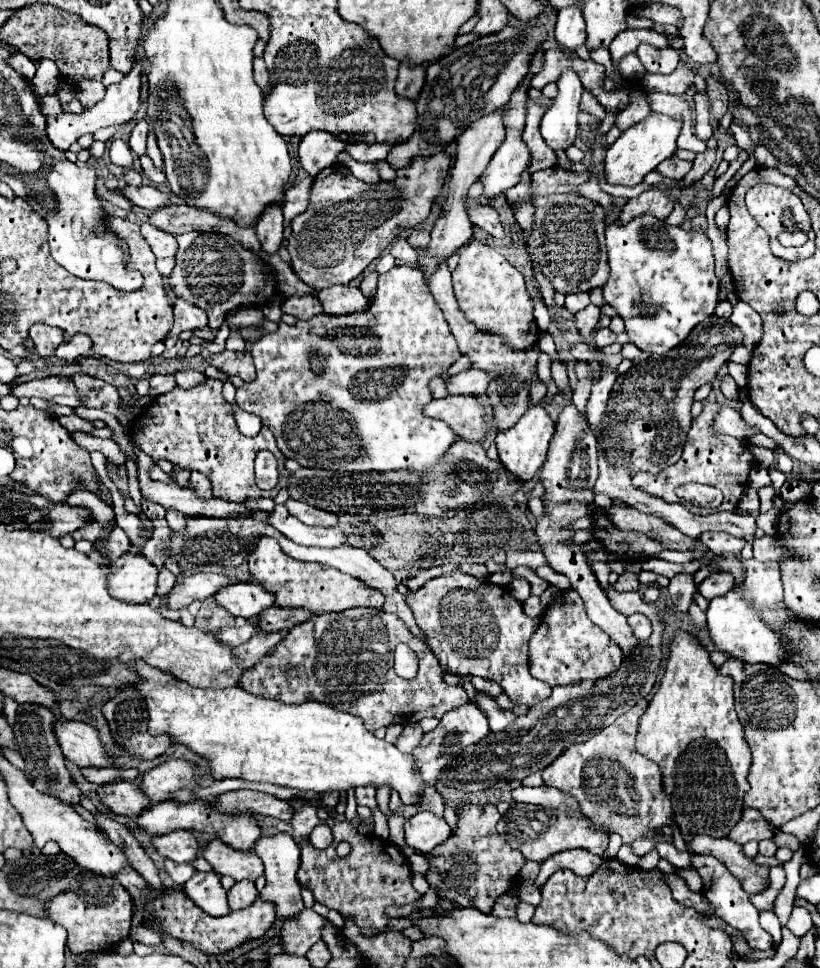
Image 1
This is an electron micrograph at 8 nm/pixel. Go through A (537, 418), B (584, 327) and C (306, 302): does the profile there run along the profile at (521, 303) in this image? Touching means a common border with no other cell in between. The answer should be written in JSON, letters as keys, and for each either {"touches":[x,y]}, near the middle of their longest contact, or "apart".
{"A":"apart","B":"apart","C":"apart"}

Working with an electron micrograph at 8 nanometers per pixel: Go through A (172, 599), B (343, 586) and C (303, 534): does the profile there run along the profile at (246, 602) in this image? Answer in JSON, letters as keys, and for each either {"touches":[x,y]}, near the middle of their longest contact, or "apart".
{"A":{"touches":[221,587]},"B":{"touches":[266,590]},"C":"apart"}

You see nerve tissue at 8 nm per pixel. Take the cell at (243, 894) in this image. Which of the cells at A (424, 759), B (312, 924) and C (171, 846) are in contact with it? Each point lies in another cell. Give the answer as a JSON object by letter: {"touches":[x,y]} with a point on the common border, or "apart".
{"A":"apart","B":"apart","C":"apart"}

